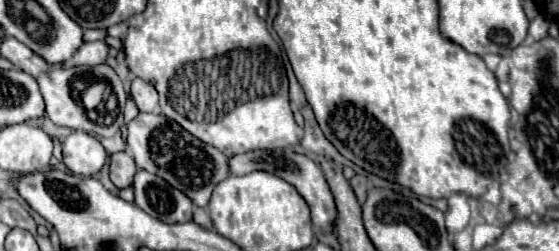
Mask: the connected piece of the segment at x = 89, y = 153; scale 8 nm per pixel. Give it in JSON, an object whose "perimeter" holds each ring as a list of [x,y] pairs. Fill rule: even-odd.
{"perimeter":[[[72,132],[62,142],[62,162],[76,176],[92,176],[106,162],[106,150],[96,136],[86,132]]]}

